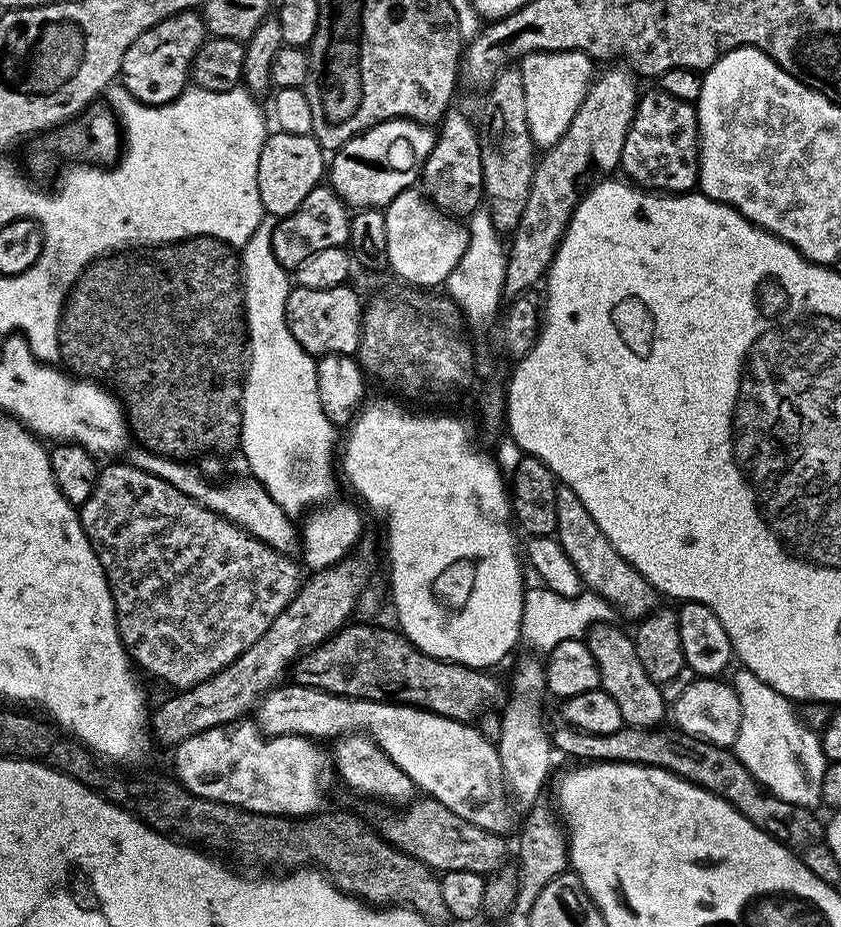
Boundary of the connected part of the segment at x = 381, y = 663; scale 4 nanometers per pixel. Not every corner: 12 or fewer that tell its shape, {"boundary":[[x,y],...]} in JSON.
{"boundary":[[345,624],[291,683],[475,721],[505,703],[491,671],[399,630]]}

